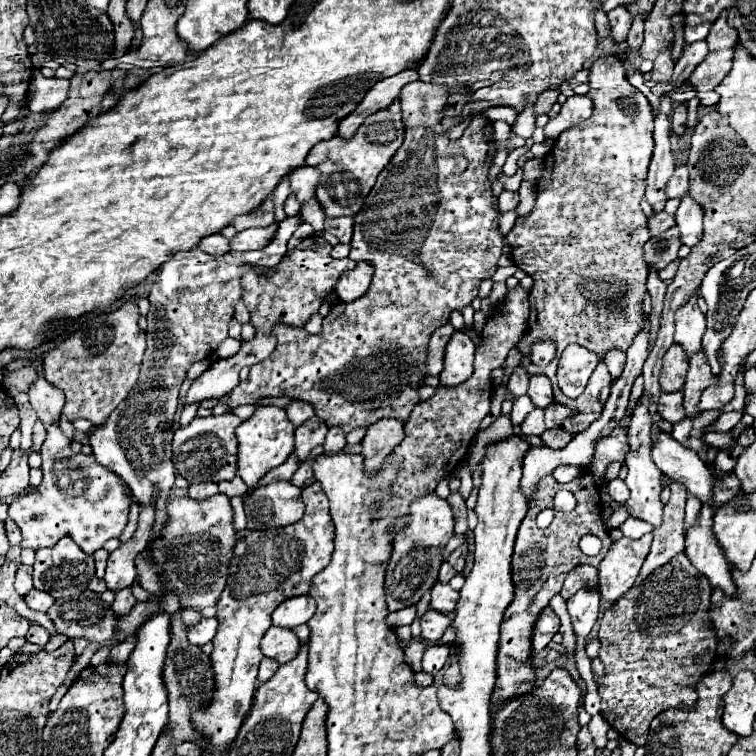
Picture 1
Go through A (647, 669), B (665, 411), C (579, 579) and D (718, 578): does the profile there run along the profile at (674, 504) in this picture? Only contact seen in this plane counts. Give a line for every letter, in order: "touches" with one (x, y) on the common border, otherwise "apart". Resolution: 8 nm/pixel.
A: touches (658, 568)
B: apart
C: apart
D: touches (684, 541)

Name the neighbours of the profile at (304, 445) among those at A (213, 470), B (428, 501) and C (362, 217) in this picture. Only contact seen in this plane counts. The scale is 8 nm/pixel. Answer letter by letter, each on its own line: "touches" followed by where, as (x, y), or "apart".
A: apart
B: apart
C: touches (323, 421)

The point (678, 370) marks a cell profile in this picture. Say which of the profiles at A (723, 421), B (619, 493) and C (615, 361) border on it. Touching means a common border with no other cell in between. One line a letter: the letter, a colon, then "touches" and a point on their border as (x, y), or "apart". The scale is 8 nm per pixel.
A: apart
B: apart
C: apart

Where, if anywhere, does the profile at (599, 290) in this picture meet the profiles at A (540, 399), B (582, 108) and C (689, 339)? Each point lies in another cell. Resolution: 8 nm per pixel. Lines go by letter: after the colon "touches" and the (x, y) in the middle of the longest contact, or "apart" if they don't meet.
A: touches (550, 381)
B: touches (582, 120)
C: apart

